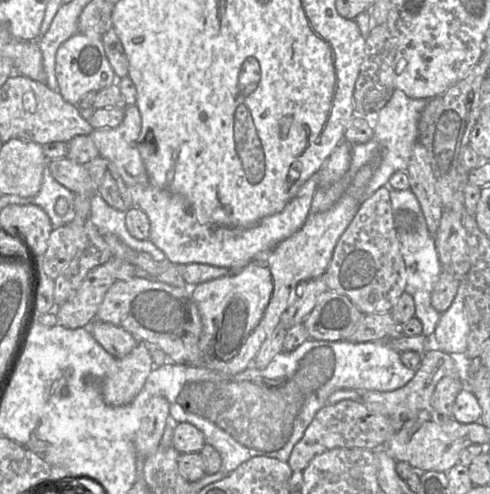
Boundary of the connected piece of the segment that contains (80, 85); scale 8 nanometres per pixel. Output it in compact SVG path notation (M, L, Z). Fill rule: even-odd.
M75 33L56 52L55 75L58 91L67 102L77 105L89 91L99 91L116 82L116 75L106 57L101 39Z

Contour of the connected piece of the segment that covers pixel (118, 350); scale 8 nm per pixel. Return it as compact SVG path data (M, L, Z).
M99 320L91 323L90 332L104 350L116 359L128 355L139 343L122 327Z

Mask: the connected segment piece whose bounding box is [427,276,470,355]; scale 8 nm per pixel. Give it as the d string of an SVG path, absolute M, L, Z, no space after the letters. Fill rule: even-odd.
M465 279L460 281L458 292L450 305L450 307L441 314L434 333L429 335L429 350L443 351L448 354L466 355L467 340L470 333L468 319L465 313L464 301L467 294L467 281Z

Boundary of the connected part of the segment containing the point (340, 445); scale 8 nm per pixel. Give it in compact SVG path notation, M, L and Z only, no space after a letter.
M342 400L326 404L316 413L302 439L294 446L287 464L292 471L302 471L314 457L332 449L385 447L391 434L390 419L368 409L362 401Z

